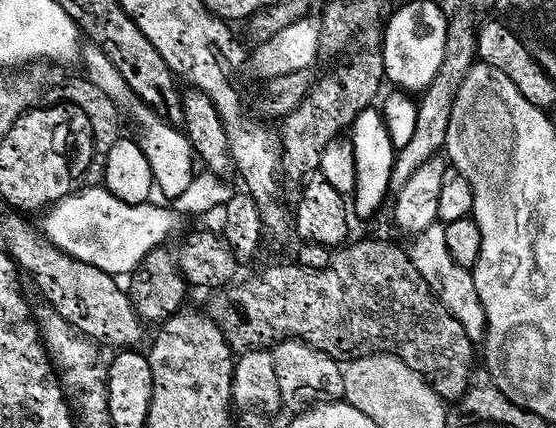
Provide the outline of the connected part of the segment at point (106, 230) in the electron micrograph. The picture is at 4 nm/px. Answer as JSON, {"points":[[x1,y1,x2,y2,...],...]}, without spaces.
{"points":[[105,187,85,188,81,192,78,195,71,194,46,213,49,214,44,221,44,229,42,227,43,234,74,260,98,267,115,277,132,274,148,254,168,241,167,238,180,223,177,215,170,209,158,207,156,203,130,206]]}

